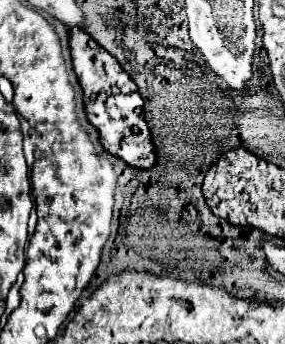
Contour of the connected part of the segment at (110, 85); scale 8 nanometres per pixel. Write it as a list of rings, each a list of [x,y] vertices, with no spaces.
[[[69,30],[69,36],[73,68],[85,92],[87,118],[99,130],[103,148],[109,154],[125,160],[133,168],[151,168],[157,156],[147,122],[141,116],[143,98],[139,96],[135,82],[123,72],[121,64],[107,50],[103,50],[99,44],[91,40],[89,34],[83,34],[83,30]]]

